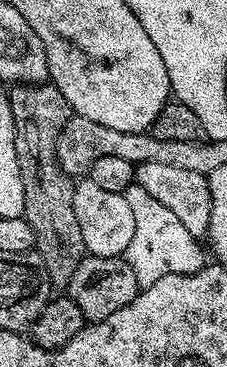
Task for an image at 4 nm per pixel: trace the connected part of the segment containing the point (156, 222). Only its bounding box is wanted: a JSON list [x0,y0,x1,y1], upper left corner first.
[125,184,205,287]

